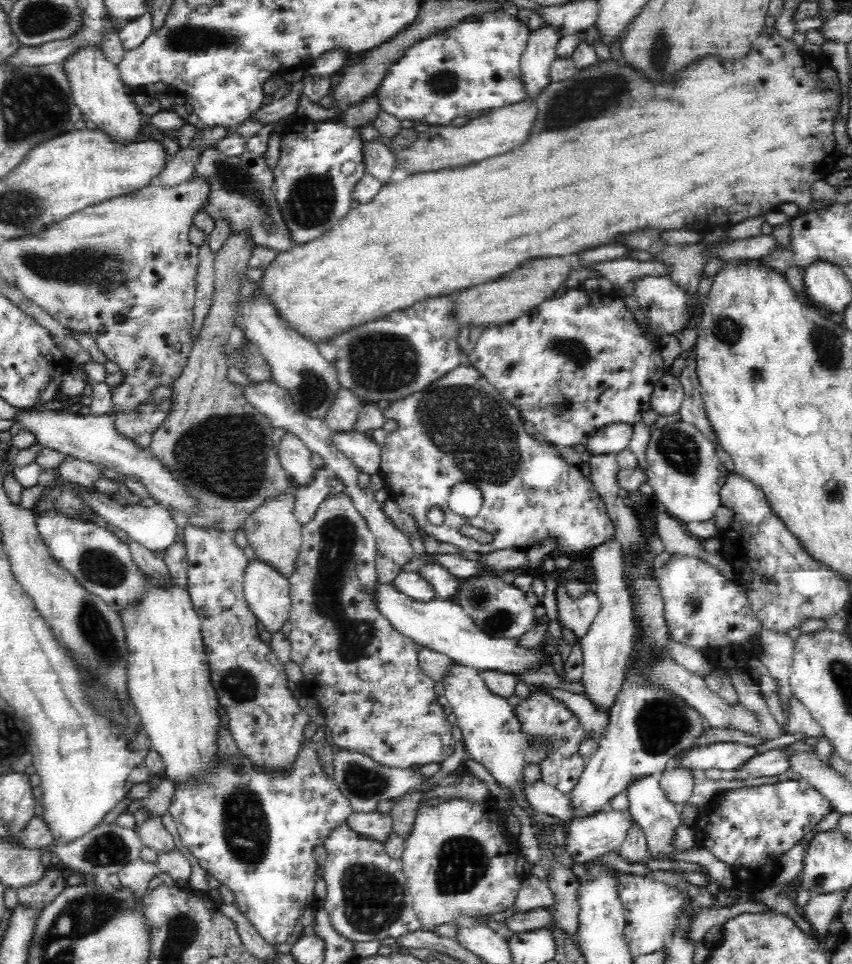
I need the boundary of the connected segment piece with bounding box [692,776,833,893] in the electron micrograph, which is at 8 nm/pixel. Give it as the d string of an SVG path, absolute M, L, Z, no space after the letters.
M785 776L774 784L730 789L710 801L704 810L697 814L692 829L695 831L697 844L710 850L718 860L726 862L727 866L731 866L737 882L746 882L753 893L768 887L772 882L770 877L778 864L778 858L788 852L800 838L811 832L832 810L831 802L828 802L821 792L812 788L806 779Z

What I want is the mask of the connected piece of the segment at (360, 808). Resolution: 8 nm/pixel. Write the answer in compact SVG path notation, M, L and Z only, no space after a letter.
M346 749L334 752L330 776L332 783L348 799L354 813L370 813L376 811L376 806L384 800L398 799L408 792L420 791L425 780L420 771L414 768L386 767L365 754Z

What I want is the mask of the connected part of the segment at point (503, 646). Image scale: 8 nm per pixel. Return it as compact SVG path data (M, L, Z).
M376 580L374 585L375 605L378 605L378 611L382 612L396 631L410 637L420 647L446 655L456 665L466 665L478 671L500 671L512 675L518 672L532 672L536 670L538 662L548 660L540 646L522 649L518 647L516 638L491 637L488 633L482 632L456 602L435 598L428 603L420 603L399 592L393 583L384 584Z

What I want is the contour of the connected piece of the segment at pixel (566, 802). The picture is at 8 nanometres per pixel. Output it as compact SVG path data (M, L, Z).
M541 780L525 786L525 797L535 812L556 816L564 822L572 818L570 798Z

